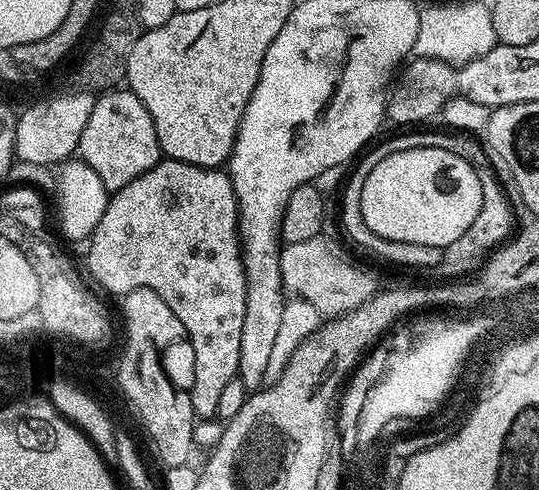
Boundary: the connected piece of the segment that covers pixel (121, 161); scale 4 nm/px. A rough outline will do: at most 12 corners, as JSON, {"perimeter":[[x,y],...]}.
{"perimeter":[[126,87],[95,100],[76,153],[107,191],[164,157]]}

